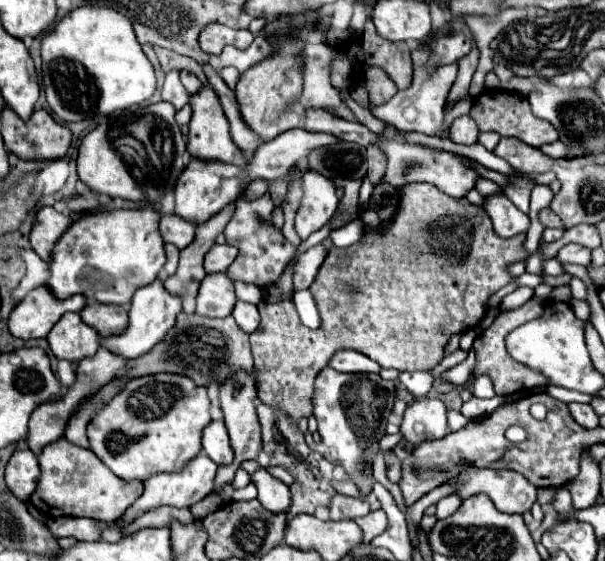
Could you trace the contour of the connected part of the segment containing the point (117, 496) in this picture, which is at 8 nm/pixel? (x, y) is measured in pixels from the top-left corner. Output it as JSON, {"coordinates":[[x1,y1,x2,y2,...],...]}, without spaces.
{"coordinates":[[59,438,57,442,43,448,39,456,41,478,37,490,31,496,31,504,45,516,73,516,73,518,95,518,103,522,113,522,125,514,125,510,141,496,141,480,121,480,117,478,101,460,81,446]]}

